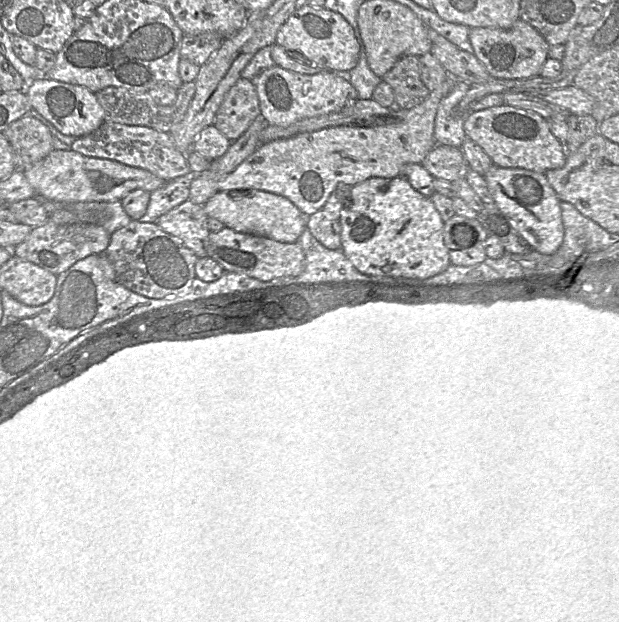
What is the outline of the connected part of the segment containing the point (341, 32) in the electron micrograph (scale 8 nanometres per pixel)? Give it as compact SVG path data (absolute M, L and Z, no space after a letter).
M305 4L295 11L279 29L276 44L294 60L334 72L349 72L359 60L360 45L353 28L342 15L325 7Z

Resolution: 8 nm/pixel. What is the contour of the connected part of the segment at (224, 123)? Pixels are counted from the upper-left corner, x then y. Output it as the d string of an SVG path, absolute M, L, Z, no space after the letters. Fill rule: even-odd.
M240 77L225 95L213 126L230 141L236 141L260 114L255 86L250 80Z

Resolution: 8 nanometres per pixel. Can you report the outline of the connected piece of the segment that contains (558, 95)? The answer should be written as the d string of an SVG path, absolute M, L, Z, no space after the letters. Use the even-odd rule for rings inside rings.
M575 86L558 90L531 93L534 97L554 104L566 110L568 114L591 115L595 107L595 99Z

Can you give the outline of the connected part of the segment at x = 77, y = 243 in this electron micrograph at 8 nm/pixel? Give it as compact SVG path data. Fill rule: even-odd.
M48 220L43 225L33 227L26 239L11 250L16 256L57 276L91 254L105 254L110 239L111 234L102 225L94 223L57 224Z

